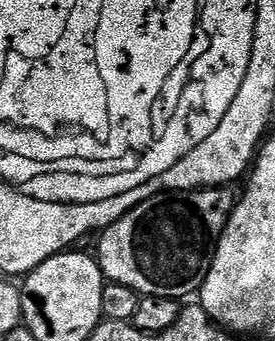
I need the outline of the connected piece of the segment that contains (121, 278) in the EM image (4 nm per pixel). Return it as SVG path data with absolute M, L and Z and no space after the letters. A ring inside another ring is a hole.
M225 189L203 191L178 191L164 197L148 199L135 205L119 221L100 232L95 258L110 284L118 283L138 296L171 297L182 301L188 295L196 296L205 284L207 273L213 264L223 229L233 212L234 200L229 199Z

